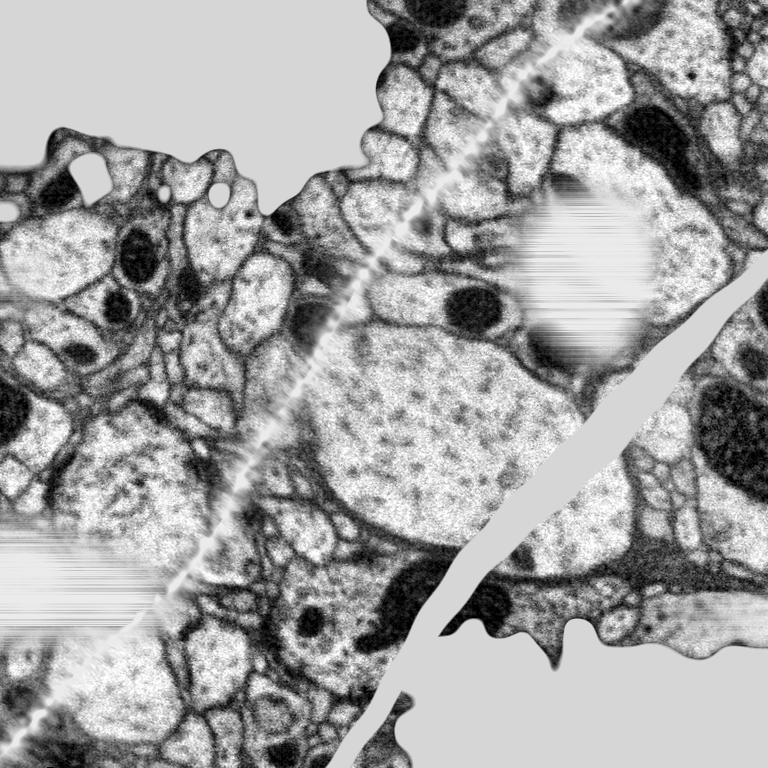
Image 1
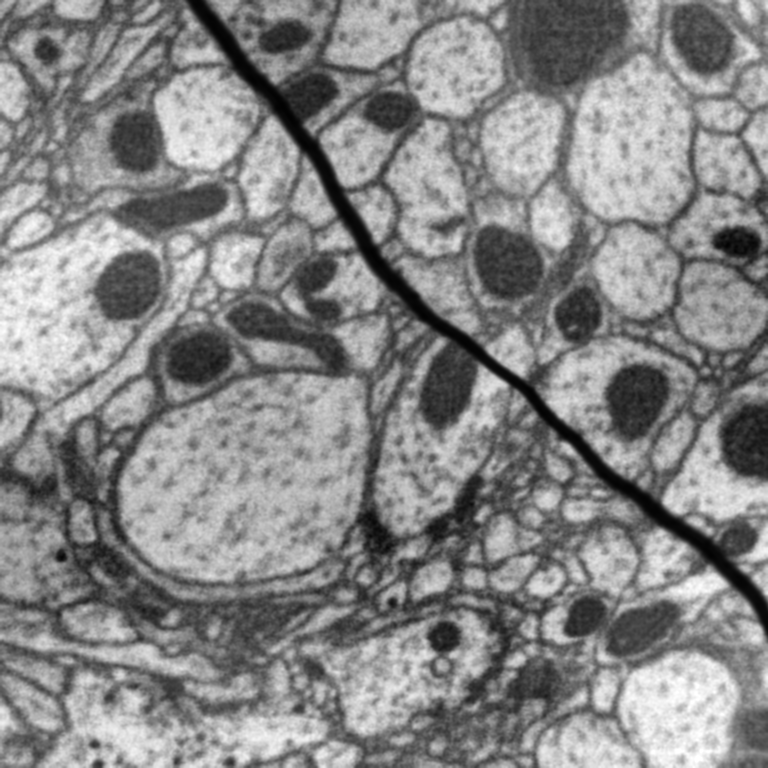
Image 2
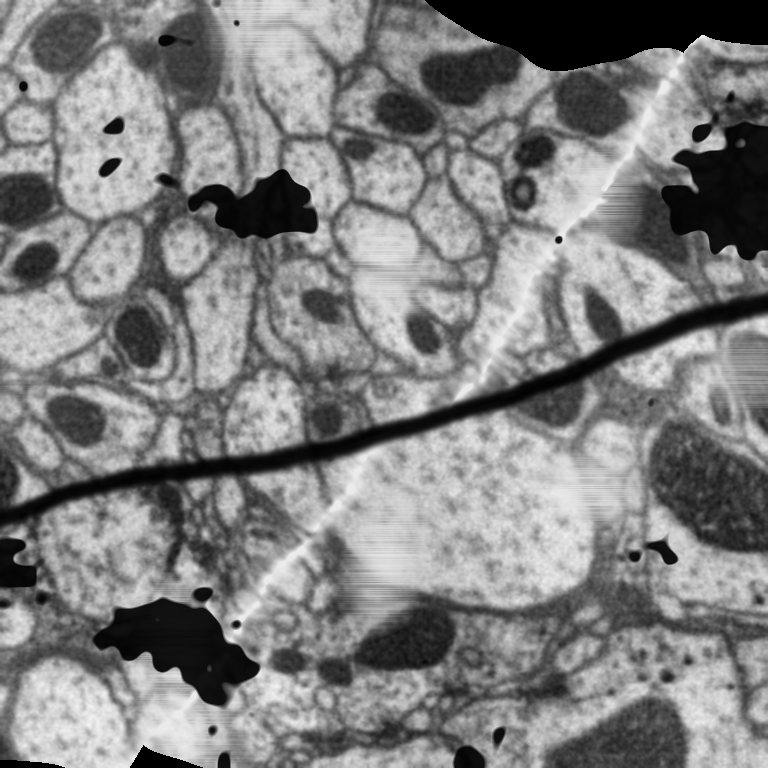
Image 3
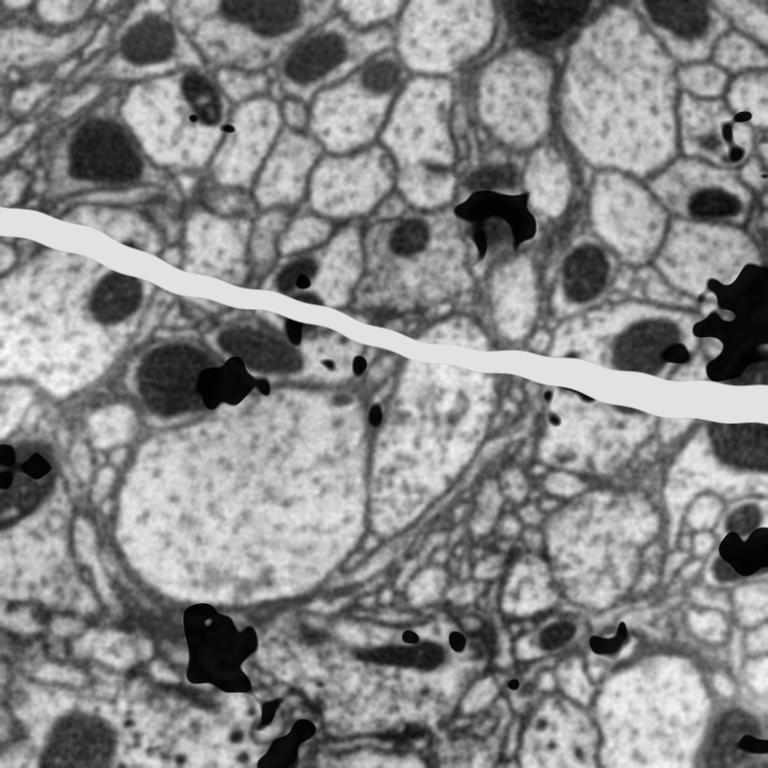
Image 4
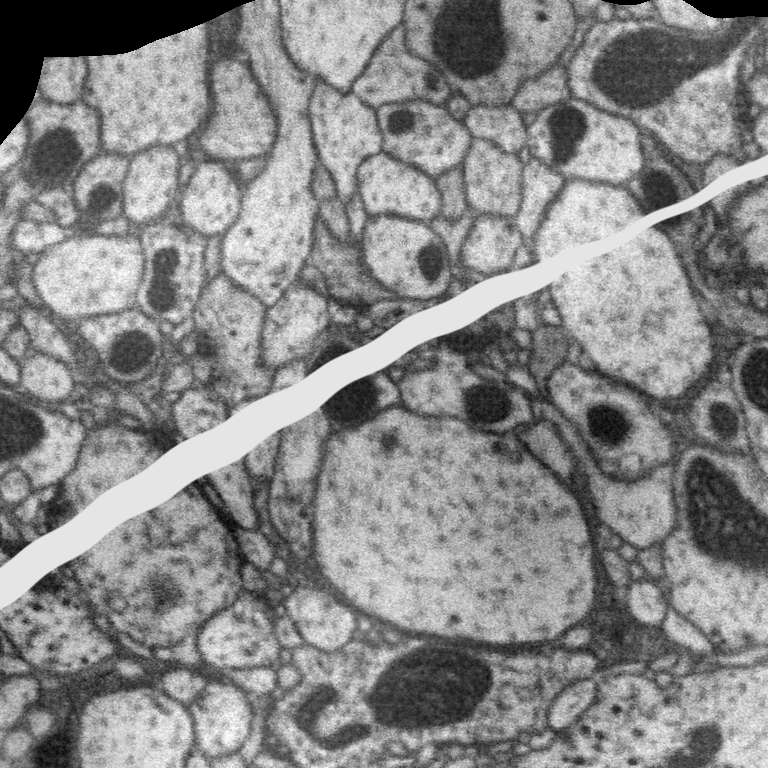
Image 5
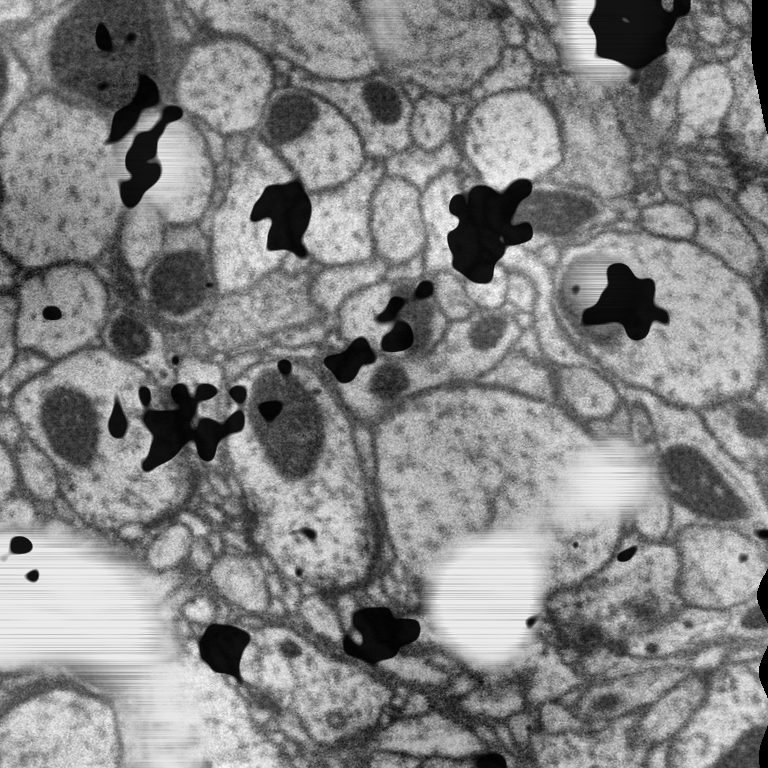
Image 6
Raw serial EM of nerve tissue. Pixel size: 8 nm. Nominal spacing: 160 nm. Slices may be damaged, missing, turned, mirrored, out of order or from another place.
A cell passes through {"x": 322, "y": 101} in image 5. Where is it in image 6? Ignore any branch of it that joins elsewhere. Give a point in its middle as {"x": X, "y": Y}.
{"x": 251, "y": 235}

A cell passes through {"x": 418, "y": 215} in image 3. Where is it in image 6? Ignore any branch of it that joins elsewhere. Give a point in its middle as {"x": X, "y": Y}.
{"x": 399, "y": 235}

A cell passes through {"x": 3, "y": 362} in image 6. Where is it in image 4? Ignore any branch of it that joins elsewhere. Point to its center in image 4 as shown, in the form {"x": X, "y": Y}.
{"x": 716, "y": 261}

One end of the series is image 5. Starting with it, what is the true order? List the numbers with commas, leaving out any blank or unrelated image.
5, 1, 3, 4, 2, 6

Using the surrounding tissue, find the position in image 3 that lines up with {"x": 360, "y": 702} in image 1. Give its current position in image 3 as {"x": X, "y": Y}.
{"x": 324, "y": 741}

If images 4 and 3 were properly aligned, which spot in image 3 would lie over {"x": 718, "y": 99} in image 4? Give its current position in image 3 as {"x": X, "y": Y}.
{"x": 10, "y": 159}

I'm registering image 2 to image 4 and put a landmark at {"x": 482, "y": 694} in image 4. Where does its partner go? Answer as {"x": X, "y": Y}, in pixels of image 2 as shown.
{"x": 499, "y": 673}

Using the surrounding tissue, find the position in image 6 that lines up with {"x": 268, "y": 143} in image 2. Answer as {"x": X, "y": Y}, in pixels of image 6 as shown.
{"x": 447, "y": 158}

